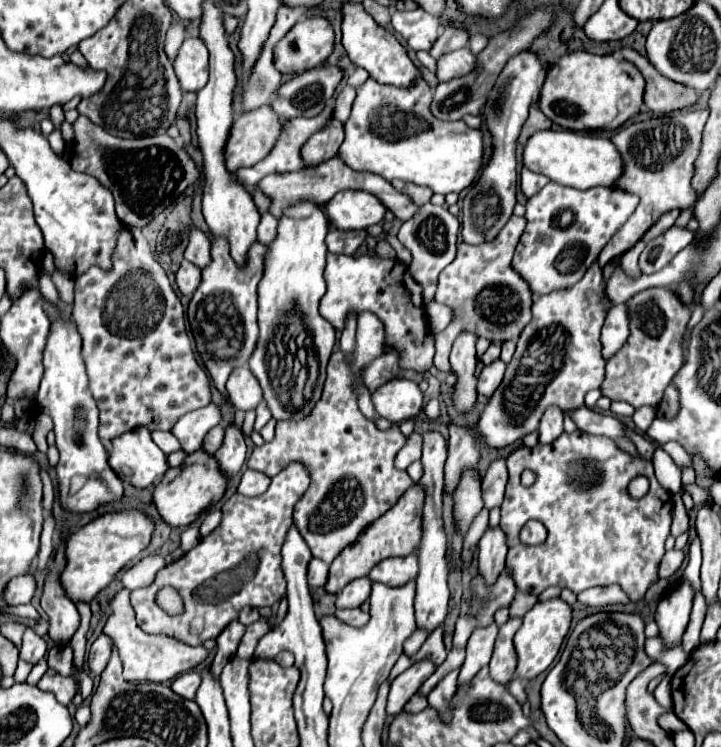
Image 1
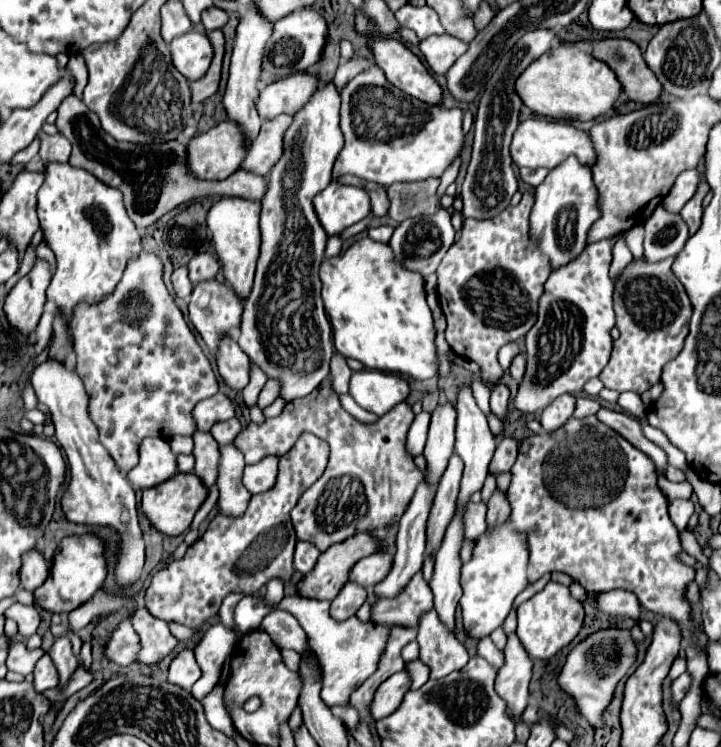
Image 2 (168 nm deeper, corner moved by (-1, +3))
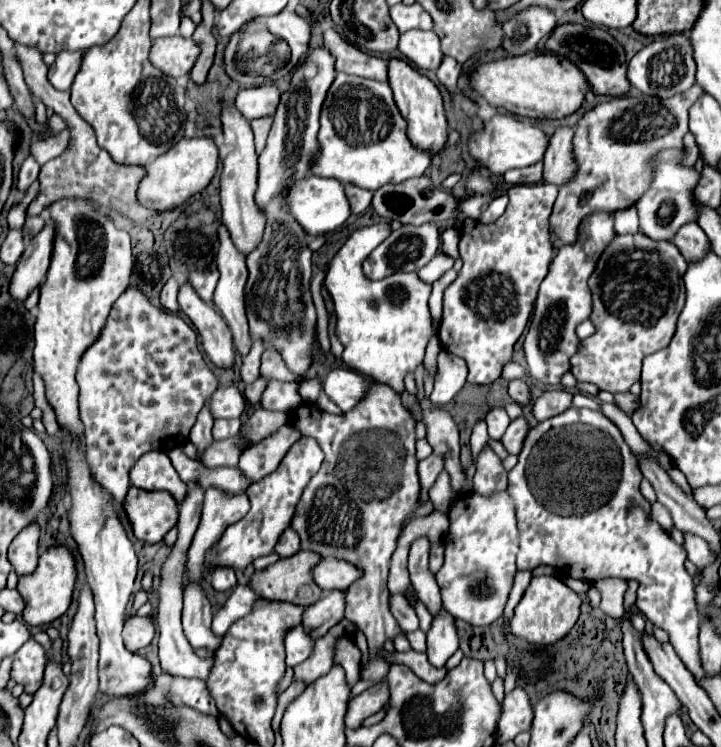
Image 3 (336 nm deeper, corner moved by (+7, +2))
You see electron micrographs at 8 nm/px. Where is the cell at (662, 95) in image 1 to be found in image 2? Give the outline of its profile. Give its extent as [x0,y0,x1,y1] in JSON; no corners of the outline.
[593,39,663,105]

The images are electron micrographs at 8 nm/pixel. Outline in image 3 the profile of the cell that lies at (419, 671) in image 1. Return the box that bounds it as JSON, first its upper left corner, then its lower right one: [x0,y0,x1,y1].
[345,682,389,730]

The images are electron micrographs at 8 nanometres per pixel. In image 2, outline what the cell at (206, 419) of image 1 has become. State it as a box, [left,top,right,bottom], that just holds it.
[193,393,235,431]

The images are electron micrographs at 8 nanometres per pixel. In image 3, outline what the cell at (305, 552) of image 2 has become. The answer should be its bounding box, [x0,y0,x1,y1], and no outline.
[275,526,299,558]

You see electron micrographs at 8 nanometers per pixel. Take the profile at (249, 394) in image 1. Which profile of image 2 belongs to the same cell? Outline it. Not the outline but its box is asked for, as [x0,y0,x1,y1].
[217,337,251,391]

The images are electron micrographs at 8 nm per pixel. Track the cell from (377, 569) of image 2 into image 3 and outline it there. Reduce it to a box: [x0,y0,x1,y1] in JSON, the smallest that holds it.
[313,558,361,590]

